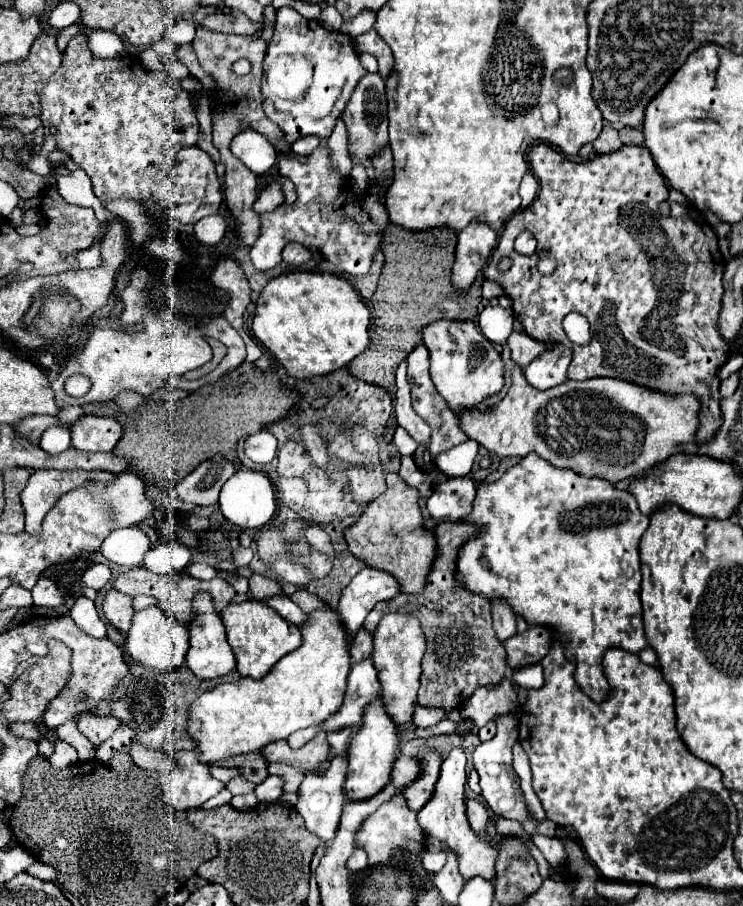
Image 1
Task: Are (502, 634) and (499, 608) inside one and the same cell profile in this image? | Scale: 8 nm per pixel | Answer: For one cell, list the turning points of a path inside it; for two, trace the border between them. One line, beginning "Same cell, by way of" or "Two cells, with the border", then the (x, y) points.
Same cell, by way of (505, 632), (505, 620)

